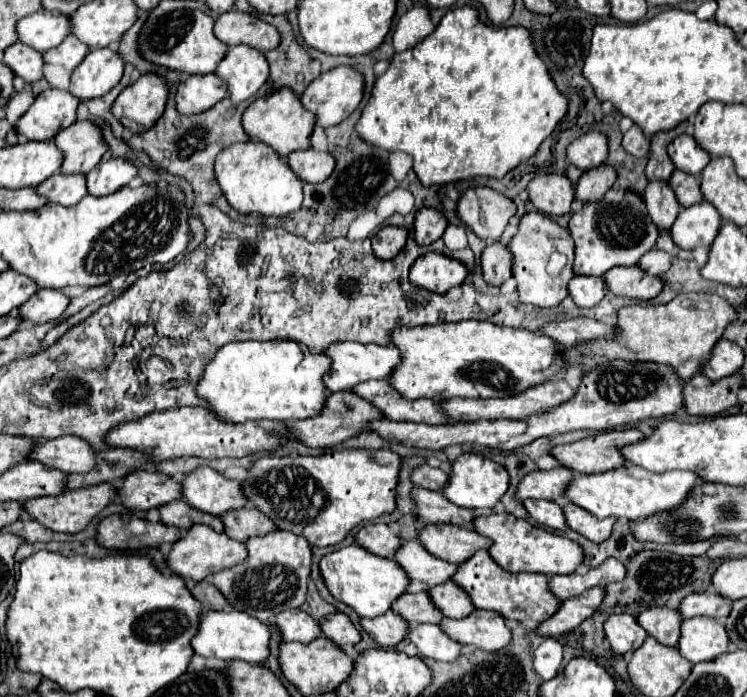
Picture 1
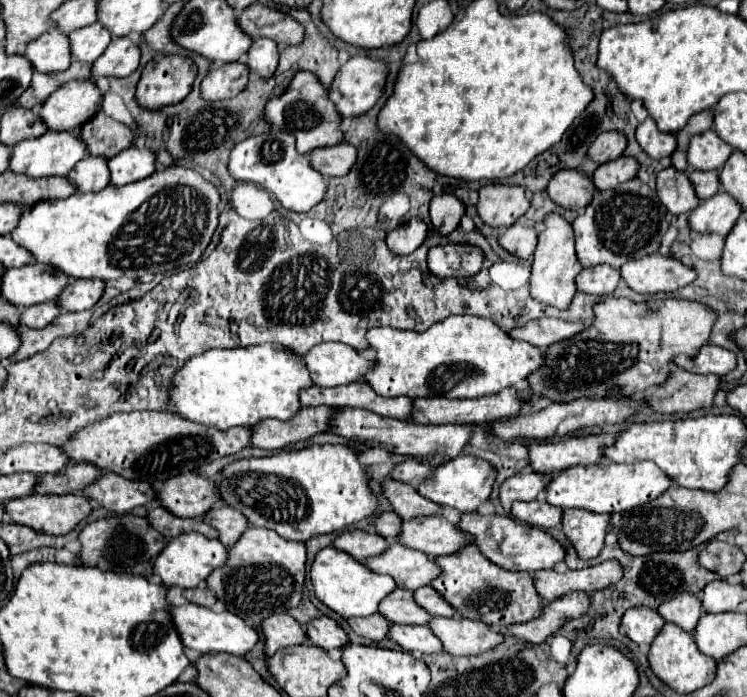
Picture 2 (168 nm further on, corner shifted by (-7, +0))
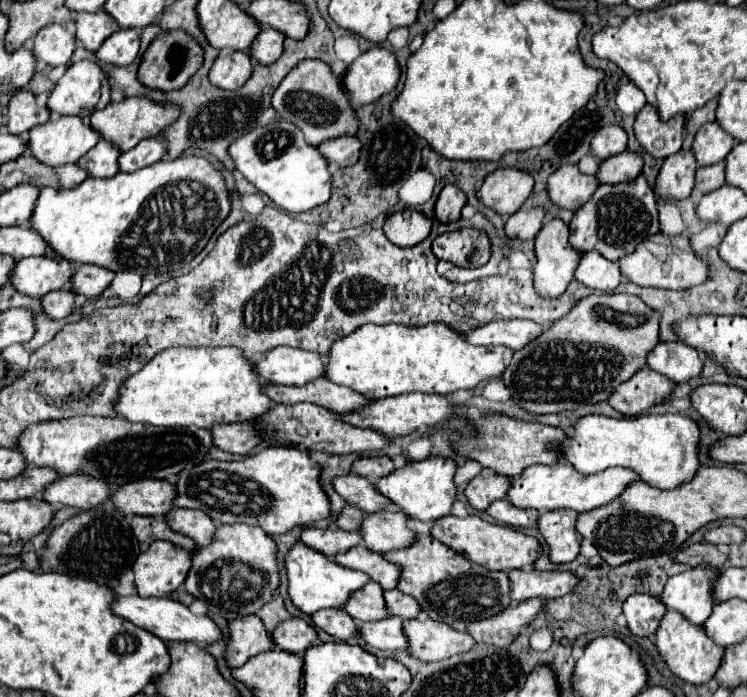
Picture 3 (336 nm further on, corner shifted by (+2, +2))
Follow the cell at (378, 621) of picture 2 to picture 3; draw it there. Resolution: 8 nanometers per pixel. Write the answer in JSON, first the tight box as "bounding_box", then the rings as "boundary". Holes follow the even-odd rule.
{"bounding_box":[313,610,357,640],"boundary":[[[319,610],[313,614],[313,622],[317,628],[325,630],[337,640],[349,640],[357,636],[357,622],[345,610]]]}

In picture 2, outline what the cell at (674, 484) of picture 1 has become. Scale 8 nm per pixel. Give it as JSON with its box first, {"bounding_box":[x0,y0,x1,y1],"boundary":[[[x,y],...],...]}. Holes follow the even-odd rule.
{"bounding_box":[544,462,670,514],"boundary":[[[598,462],[594,466],[572,466],[562,470],[560,474],[552,476],[548,486],[544,488],[546,502],[566,508],[584,508],[590,512],[612,514],[612,512],[626,512],[634,506],[642,506],[662,494],[662,490],[670,488],[670,478],[658,470],[654,462],[634,462],[634,464],[612,464],[612,462]]]}

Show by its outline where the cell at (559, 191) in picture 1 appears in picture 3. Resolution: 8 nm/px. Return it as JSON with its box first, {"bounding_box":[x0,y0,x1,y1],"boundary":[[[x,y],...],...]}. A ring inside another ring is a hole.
{"bounding_box":[547,164,599,210],"boundary":[[[567,164],[557,168],[547,180],[547,192],[555,206],[577,210],[581,208],[599,186],[595,176],[585,176],[577,166]]]}

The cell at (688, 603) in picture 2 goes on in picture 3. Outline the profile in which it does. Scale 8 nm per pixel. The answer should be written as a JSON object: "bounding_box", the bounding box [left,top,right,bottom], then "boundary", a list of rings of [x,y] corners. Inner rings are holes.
{"bounding_box":[661,566,719,624],"boundary":[[[697,566],[693,570],[675,574],[667,580],[661,602],[669,610],[681,612],[681,616],[685,616],[691,624],[703,624],[711,614],[711,582],[717,578],[717,574],[719,570],[709,566]]]}

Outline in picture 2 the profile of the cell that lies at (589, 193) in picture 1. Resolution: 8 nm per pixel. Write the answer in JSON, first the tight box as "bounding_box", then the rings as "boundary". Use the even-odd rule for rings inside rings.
{"bounding_box":[594,156,640,190],"boundary":[[[620,156],[616,160],[610,160],[598,166],[598,170],[594,172],[594,184],[598,190],[610,190],[622,182],[636,178],[638,170],[640,170],[640,164],[636,158]]]}

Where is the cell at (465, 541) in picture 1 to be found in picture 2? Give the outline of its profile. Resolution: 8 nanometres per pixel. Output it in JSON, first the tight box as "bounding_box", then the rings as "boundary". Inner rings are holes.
{"bounding_box":[398,516,472,556],"boundary":[[[420,516],[402,522],[398,542],[428,556],[444,556],[458,550],[460,546],[472,544],[472,538],[462,534],[462,530],[450,524],[444,516]]]}

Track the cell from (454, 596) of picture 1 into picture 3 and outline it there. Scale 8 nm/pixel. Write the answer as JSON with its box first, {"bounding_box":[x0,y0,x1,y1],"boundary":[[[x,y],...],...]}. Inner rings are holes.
{"bounding_box":[385,588,421,618],"boundary":[[[397,588],[385,592],[385,602],[387,602],[389,614],[393,614],[393,616],[417,618],[421,614],[421,608],[419,608],[417,600],[413,600],[411,596],[405,596],[403,592],[397,592]]]}

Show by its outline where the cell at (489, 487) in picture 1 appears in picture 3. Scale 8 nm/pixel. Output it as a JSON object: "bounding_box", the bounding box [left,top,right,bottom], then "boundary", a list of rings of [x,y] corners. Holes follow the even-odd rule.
{"bounding_box":[375,456,457,522],"boundary":[[[429,456],[421,462],[411,462],[405,468],[397,468],[387,478],[381,478],[375,488],[385,494],[389,500],[393,500],[407,516],[429,522],[443,518],[451,512],[455,500],[457,500],[457,486],[455,486],[455,470],[457,464],[453,458],[443,456]]]}

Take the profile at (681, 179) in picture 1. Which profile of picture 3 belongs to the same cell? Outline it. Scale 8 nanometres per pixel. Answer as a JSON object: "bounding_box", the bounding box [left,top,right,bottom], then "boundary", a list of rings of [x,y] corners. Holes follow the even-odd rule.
{"bounding_box":[695,162,725,194],"boundary":[[[725,162],[697,168],[695,190],[699,190],[701,194],[707,194],[707,192],[711,192],[711,190],[721,188],[723,182],[725,182]]]}

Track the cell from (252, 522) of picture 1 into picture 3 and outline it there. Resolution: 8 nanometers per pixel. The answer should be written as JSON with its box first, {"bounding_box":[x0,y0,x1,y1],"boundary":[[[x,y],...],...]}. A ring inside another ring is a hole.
{"bounding_box":[165,508,217,546],"boundary":[[[173,508],[165,516],[165,520],[175,532],[191,536],[199,546],[211,544],[213,532],[217,530],[213,520],[209,520],[209,516],[205,516],[205,512],[197,512],[197,510],[189,510],[189,508],[185,508],[185,510]]]}

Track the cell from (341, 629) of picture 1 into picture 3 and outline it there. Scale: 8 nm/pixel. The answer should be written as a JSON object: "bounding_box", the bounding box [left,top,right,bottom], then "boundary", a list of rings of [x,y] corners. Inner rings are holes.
{"bounding_box":[273,618,317,656],"boundary":[[[291,618],[273,630],[273,642],[277,648],[303,656],[309,646],[317,642],[317,630],[303,618]]]}

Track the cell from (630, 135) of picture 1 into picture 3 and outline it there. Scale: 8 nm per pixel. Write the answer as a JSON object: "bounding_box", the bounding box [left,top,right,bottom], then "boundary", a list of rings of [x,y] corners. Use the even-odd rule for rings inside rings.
{"bounding_box":[633,106,683,158],"boundary":[[[645,106],[633,124],[635,138],[655,158],[667,158],[681,150],[683,142],[683,116],[675,116],[667,122],[661,122],[653,106]]]}

